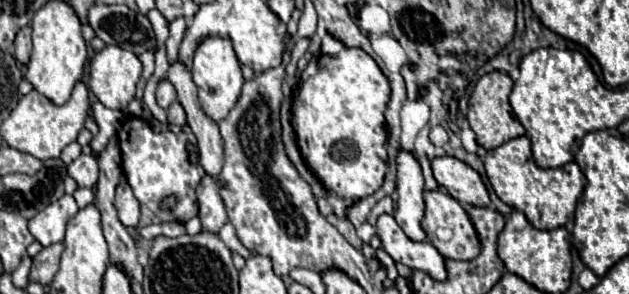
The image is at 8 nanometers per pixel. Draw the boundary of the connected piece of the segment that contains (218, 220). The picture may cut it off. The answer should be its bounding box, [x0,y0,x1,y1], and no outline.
[196,175,228,233]

